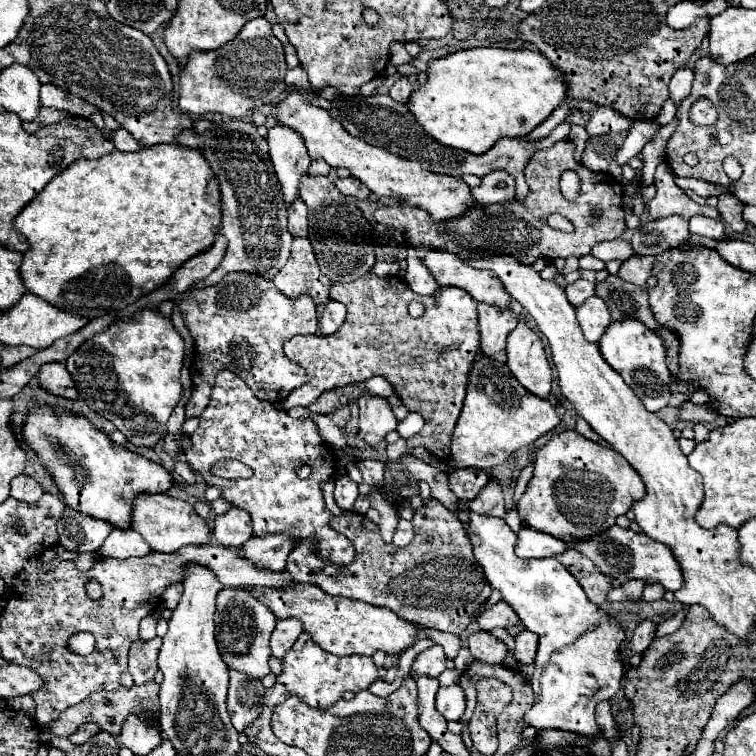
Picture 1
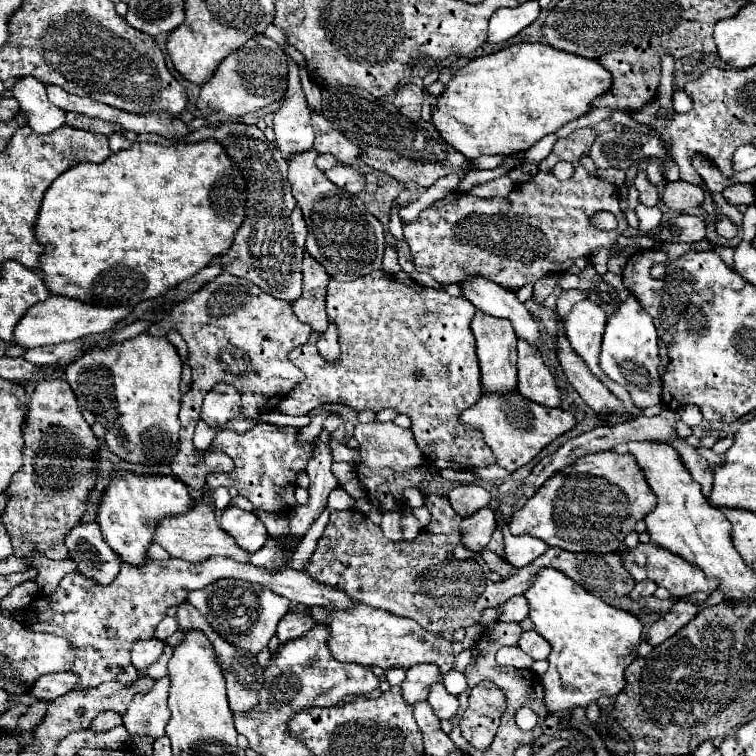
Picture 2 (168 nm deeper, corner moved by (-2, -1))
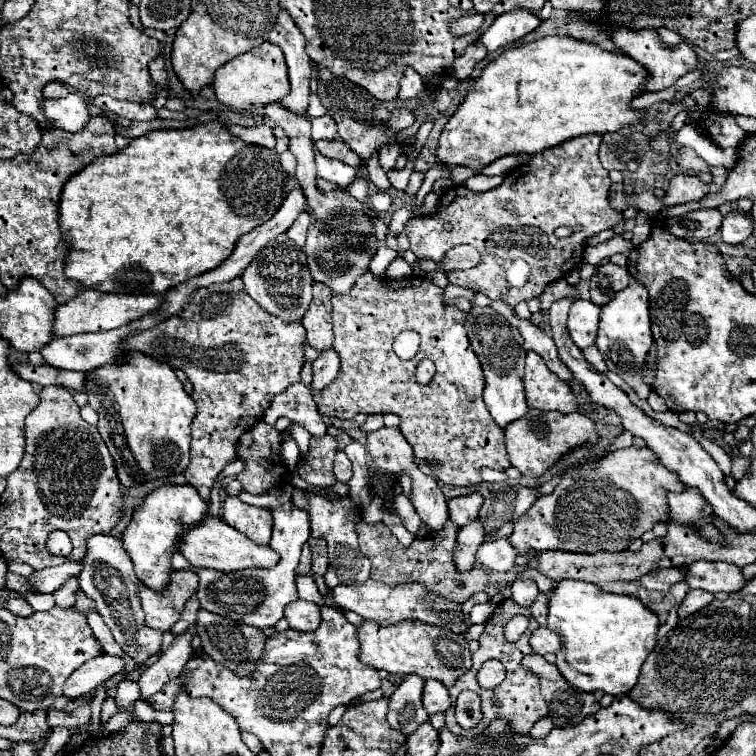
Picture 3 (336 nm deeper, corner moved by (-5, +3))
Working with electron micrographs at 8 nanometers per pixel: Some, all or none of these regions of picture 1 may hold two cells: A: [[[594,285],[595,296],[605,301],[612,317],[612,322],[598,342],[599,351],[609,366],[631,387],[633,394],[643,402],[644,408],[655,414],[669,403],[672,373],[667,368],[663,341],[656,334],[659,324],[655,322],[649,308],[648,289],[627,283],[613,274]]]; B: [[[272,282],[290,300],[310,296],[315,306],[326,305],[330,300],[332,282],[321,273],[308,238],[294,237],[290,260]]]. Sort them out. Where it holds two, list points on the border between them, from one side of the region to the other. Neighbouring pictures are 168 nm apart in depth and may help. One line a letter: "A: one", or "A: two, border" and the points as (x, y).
A: two, border (612, 321), (626, 317), (636, 318), (655, 332)
B: one

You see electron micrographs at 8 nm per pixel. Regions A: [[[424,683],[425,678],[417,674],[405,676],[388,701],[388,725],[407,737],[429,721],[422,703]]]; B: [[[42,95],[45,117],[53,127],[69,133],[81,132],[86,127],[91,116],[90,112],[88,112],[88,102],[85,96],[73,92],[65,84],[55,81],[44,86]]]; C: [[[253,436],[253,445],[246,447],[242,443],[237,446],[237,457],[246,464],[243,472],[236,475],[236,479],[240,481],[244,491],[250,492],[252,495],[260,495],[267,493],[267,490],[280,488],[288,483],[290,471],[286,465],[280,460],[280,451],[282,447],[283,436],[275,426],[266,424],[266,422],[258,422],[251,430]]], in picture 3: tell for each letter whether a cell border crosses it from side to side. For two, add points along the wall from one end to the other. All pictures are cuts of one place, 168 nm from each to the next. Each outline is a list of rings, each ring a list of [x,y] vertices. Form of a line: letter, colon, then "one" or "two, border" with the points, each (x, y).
A: one
B: two, border (70, 90), (63, 97), (43, 99)
C: one

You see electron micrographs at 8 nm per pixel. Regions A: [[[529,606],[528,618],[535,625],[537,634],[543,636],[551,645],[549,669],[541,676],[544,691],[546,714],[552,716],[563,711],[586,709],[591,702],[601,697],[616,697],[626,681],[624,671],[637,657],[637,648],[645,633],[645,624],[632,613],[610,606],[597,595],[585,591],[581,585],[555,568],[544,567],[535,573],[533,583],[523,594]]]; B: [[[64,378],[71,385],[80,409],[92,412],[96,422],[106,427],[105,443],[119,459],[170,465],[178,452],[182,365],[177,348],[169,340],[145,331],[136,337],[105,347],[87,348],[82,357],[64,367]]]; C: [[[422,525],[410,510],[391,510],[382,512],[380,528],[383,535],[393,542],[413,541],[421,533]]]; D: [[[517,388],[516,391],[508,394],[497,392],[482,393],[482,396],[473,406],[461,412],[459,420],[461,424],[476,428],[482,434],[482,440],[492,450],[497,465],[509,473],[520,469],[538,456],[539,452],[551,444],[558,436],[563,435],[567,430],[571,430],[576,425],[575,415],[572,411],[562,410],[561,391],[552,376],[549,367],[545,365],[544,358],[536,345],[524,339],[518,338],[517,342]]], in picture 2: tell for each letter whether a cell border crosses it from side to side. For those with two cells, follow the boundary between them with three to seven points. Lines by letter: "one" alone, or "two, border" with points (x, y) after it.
A: one
B: one
C: two, border (401, 510), (399, 523), (403, 540)
D: two, border (516, 391), (543, 405), (559, 407)

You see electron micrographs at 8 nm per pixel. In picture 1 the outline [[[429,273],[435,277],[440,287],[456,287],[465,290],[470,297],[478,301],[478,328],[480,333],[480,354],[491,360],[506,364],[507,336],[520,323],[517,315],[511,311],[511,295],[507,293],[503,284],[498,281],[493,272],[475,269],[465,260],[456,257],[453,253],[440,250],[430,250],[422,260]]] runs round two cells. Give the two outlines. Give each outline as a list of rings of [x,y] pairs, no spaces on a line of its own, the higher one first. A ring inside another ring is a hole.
[[[430,250],[422,263],[440,287],[456,287],[469,293],[478,304],[511,310],[512,297],[493,272],[475,269],[453,253],[440,250]]]
[[[478,304],[477,311],[480,354],[506,364],[506,340],[520,323],[517,315],[511,310],[498,309],[489,304]]]

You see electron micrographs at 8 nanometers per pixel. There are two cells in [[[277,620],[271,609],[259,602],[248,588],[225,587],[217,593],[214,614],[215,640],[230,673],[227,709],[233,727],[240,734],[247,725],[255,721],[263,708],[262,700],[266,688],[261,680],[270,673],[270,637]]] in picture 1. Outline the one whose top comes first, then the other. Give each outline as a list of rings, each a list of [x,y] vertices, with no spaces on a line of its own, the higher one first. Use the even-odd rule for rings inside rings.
[[[221,588],[217,593],[214,614],[215,640],[228,669],[235,669],[257,679],[263,679],[270,673],[270,637],[277,620],[271,609],[263,602],[259,602],[248,588]]]
[[[229,669],[229,673],[227,709],[233,727],[242,734],[247,725],[261,714],[266,688],[263,686],[262,679],[248,677],[235,669]]]

